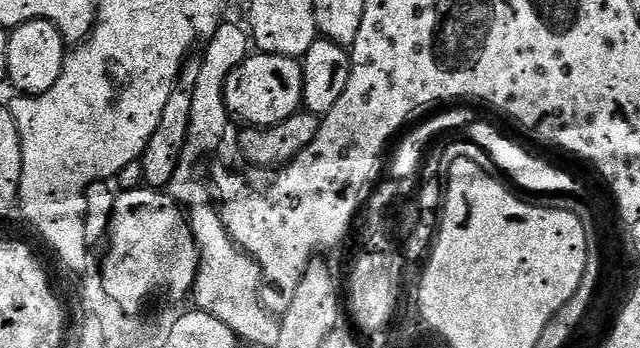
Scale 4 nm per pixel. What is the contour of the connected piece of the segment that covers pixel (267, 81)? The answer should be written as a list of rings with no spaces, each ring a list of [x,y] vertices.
[[[249,53],[245,61],[230,72],[224,86],[224,98],[231,117],[236,122],[245,122],[245,127],[277,126],[301,109],[304,100],[304,67],[295,58]]]

